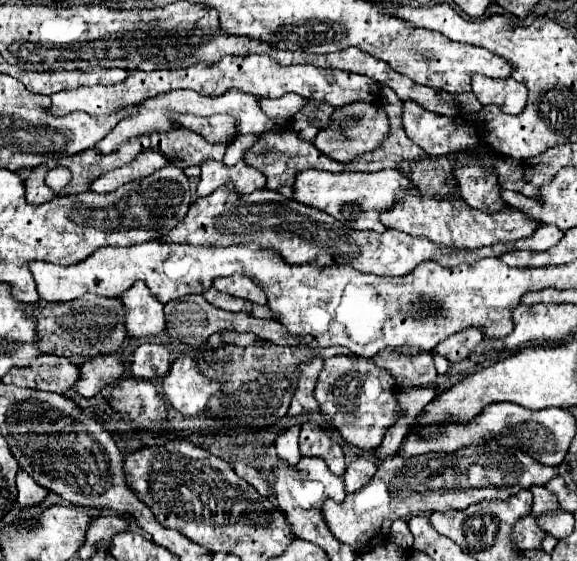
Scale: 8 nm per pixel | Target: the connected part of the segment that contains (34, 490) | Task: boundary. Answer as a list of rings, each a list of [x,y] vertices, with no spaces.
[[[20,471],[16,477],[16,485],[18,485],[18,509],[30,509],[34,505],[40,505],[46,501],[48,497],[48,489],[40,487],[28,473]]]

